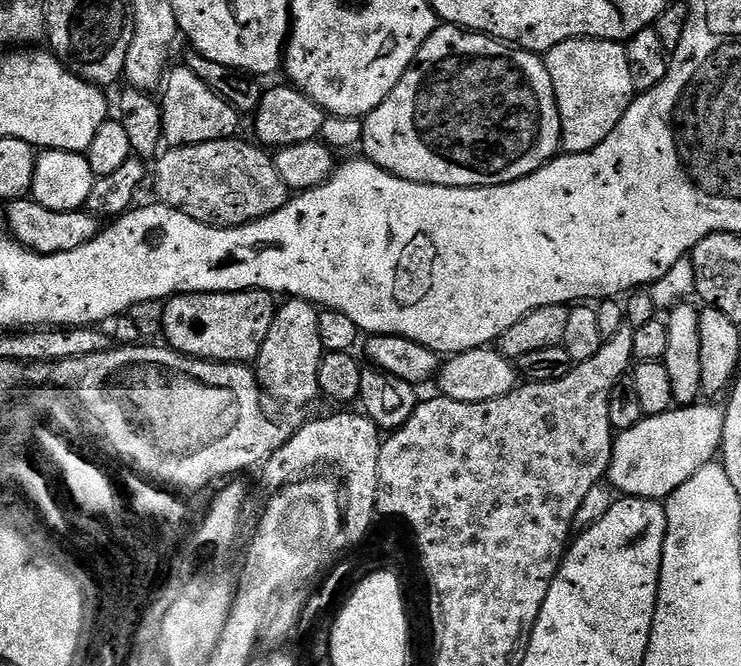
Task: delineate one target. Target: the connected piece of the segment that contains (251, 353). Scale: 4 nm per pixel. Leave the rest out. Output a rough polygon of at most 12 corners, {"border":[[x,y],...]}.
{"border":[[194,292],[164,305],[167,347],[251,365],[273,293]]}

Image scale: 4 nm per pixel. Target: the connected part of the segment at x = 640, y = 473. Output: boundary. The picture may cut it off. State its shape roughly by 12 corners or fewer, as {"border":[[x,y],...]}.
{"border":[[673,407],[619,433],[607,479],[667,501],[721,451],[725,409]]}

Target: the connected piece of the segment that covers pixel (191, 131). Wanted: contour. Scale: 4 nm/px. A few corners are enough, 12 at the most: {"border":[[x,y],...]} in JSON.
{"border":[[194,70],[163,85],[163,143],[230,140],[241,113]]}

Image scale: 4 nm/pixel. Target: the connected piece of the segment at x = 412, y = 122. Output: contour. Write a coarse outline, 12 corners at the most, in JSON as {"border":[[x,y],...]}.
{"border":[[441,23],[364,123],[403,180],[489,188],[562,148],[543,59]]}

